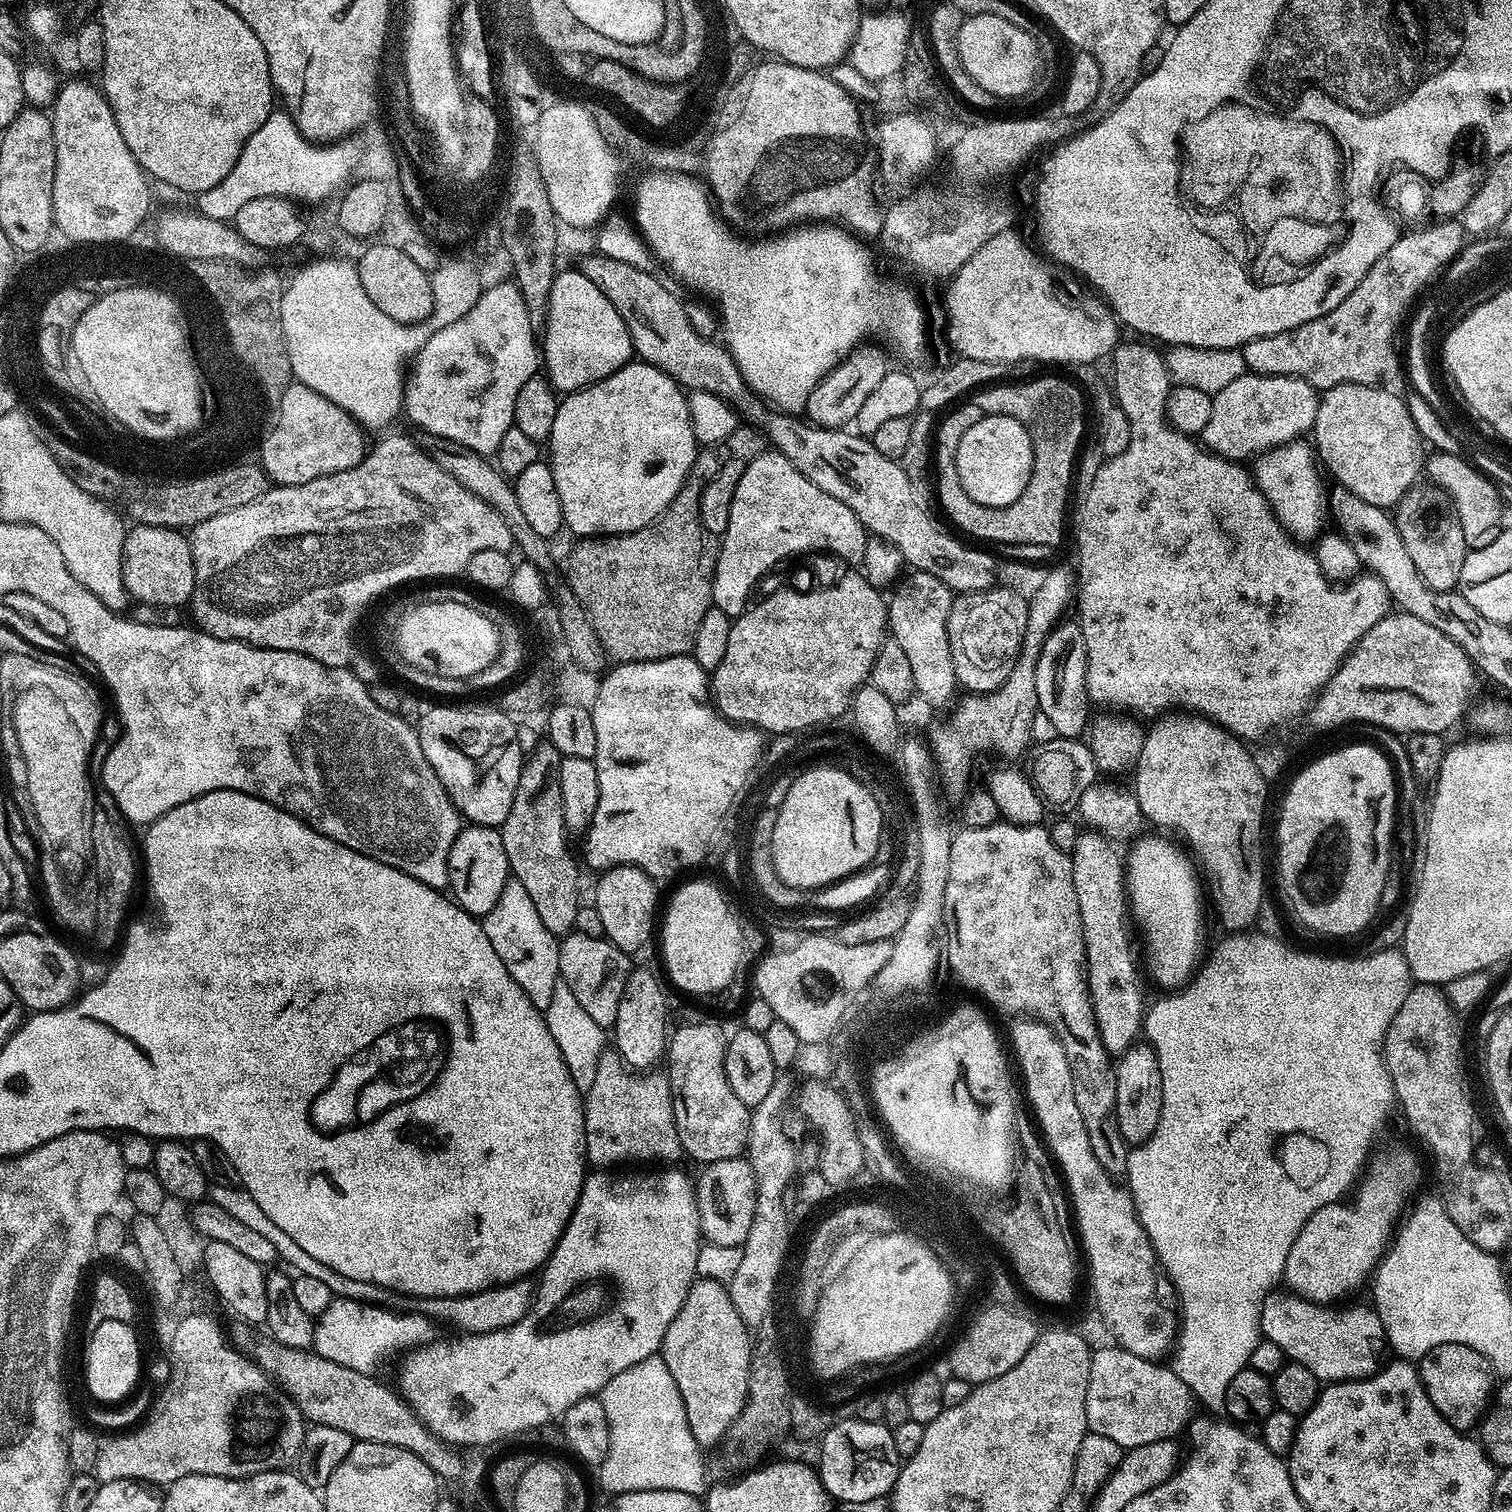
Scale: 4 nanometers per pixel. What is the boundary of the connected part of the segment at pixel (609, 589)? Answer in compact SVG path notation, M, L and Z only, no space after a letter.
M712 448L697 451L686 482L678 490L674 502L670 502L668 509L653 524L633 532L622 532L619 536L593 536L575 541L576 545L568 556L566 583L588 612L605 652L613 661L641 664L671 656L686 656L692 651L698 625L706 610L713 607L712 579L716 569L718 536L704 525L700 499L708 480L715 481L721 470L723 459L715 452Z

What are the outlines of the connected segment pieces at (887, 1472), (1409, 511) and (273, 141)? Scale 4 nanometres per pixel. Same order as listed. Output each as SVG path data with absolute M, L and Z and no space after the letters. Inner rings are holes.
M851 1418L837 1419L819 1441L820 1481L832 1495L833 1501L858 1506L862 1502L879 1501L896 1487L896 1479L902 1467L902 1458L894 1450L892 1429L882 1422L862 1422Z
M1417 483L1395 505L1396 533L1402 538L1406 554L1410 554L1414 566L1418 566L1418 574L1422 574L1425 582L1436 590L1451 592L1459 585L1462 562L1470 549L1462 534L1462 522L1452 504L1452 497L1443 487L1433 484Z
M273 110L266 122L250 134L250 142L238 154L234 170L210 190L195 197L201 216L231 221L248 200L259 196L282 196L296 202L320 202L332 192L336 182L349 175L349 153L340 146L319 146L296 129L296 123L283 110Z

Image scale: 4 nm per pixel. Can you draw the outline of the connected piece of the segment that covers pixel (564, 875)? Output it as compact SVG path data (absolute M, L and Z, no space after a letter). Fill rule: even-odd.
M541 742L531 753L527 753L524 765L518 778L518 786L514 790L514 802L510 802L510 814L506 814L506 822L500 825L498 831L502 838L502 846L506 846L509 873L530 894L534 907L542 917L542 923L552 935L560 938L573 931L576 926L576 860L568 850L569 833L564 826L564 811L562 810L562 786L560 785L561 754L547 742Z

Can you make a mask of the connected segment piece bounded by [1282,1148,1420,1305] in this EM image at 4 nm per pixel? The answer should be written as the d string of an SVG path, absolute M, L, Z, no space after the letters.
M1392 1148L1389 1152L1384 1152L1371 1160L1372 1157L1367 1161L1359 1177L1360 1189L1357 1190L1352 1204L1337 1202L1322 1206L1304 1223L1298 1238L1294 1238L1294 1246L1290 1246L1286 1254L1283 1283L1285 1285L1288 1283L1292 1287L1289 1289L1304 1300L1331 1305L1333 1302L1343 1301L1340 1299L1350 1295L1355 1288L1360 1288L1363 1284L1365 1287L1393 1239L1394 1229L1401 1219L1400 1211L1403 1210L1408 1195L1415 1190L1416 1183L1420 1180L1420 1164L1416 1161L1415 1154L1407 1152L1404 1148Z

